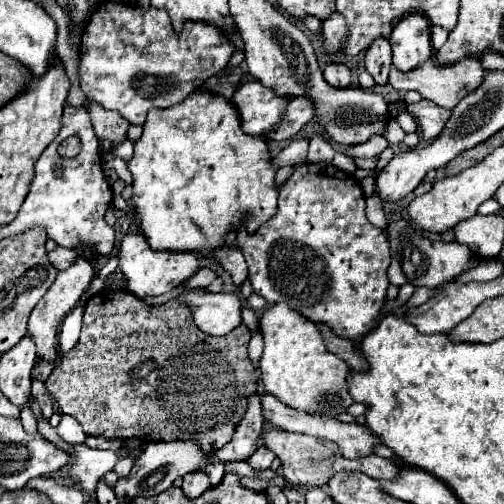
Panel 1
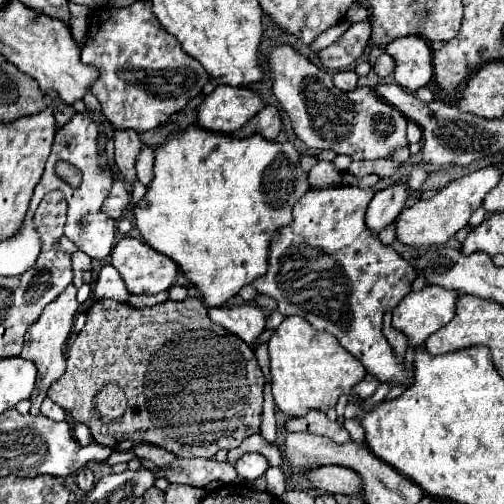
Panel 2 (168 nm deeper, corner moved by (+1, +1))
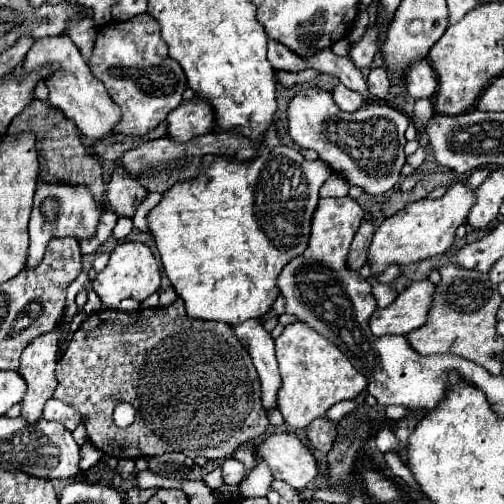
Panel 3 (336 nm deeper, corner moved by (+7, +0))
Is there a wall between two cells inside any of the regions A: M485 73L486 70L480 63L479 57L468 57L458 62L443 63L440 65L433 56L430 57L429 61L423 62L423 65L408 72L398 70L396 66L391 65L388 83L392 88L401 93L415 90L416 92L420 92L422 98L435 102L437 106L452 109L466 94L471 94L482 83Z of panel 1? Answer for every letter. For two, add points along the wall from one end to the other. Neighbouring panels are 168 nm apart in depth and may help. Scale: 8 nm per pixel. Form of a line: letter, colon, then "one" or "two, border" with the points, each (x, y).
A: one

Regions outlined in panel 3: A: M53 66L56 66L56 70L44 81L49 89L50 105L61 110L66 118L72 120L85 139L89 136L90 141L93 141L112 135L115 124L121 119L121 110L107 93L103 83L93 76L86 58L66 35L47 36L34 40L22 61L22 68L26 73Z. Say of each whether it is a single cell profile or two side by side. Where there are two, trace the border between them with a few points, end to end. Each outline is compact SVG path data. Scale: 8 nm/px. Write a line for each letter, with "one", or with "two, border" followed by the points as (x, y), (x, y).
A: one

